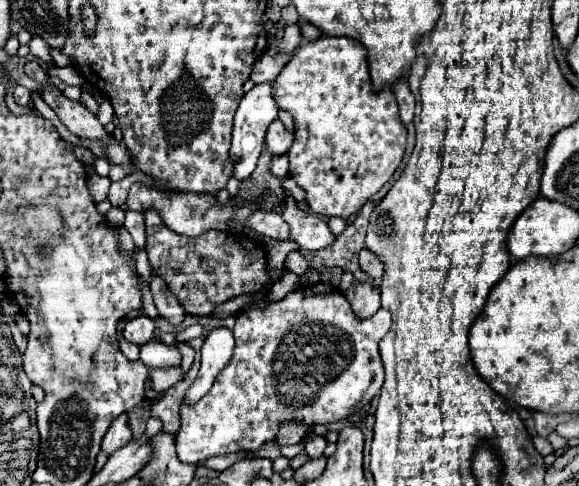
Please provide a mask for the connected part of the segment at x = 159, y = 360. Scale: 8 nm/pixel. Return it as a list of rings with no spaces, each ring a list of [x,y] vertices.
[[[149,341],[141,345],[141,357],[139,357],[149,369],[155,367],[173,367],[181,365],[181,353],[173,345],[165,345],[161,341]]]

